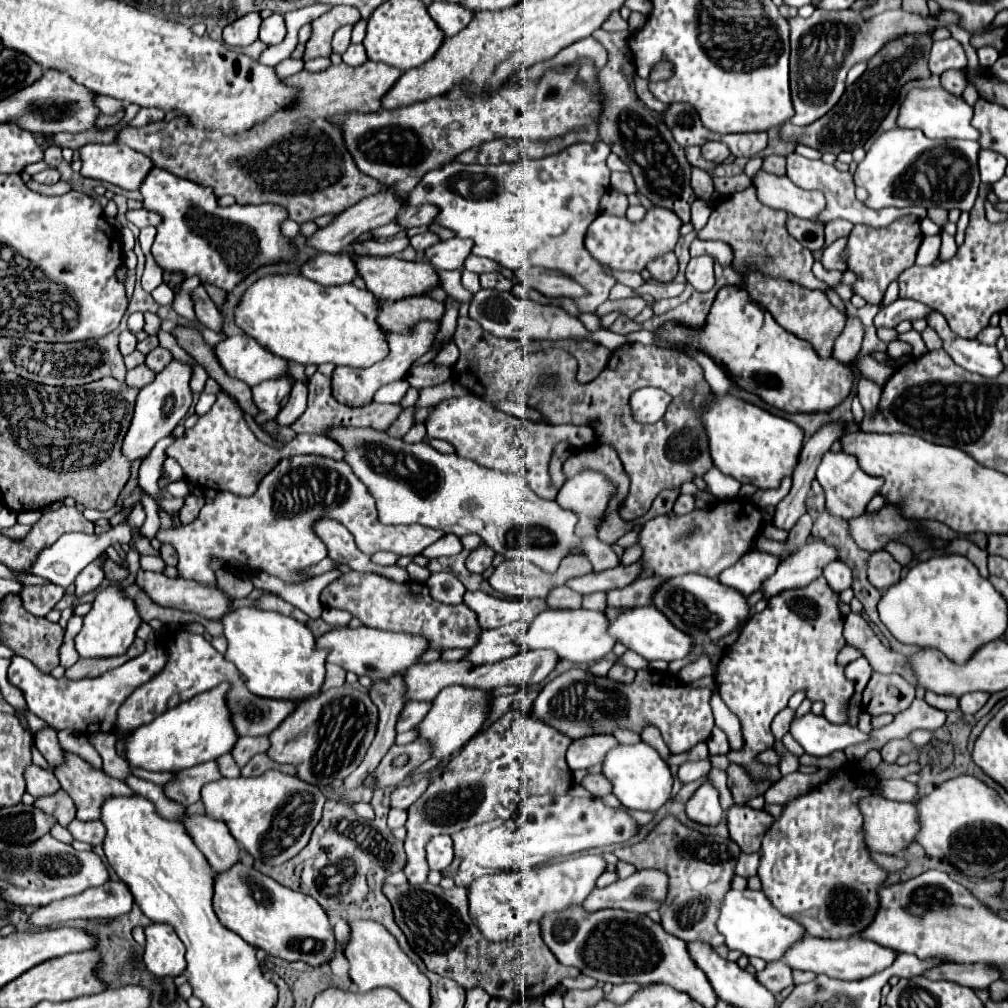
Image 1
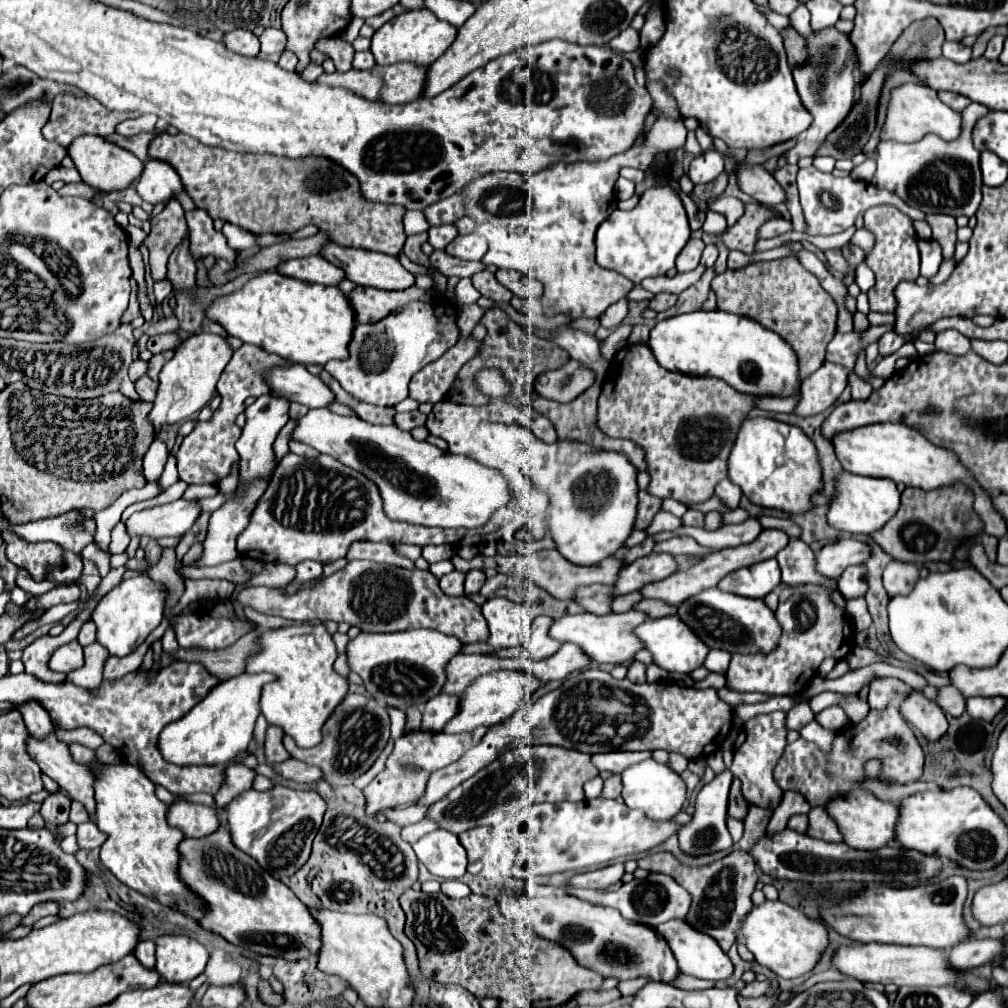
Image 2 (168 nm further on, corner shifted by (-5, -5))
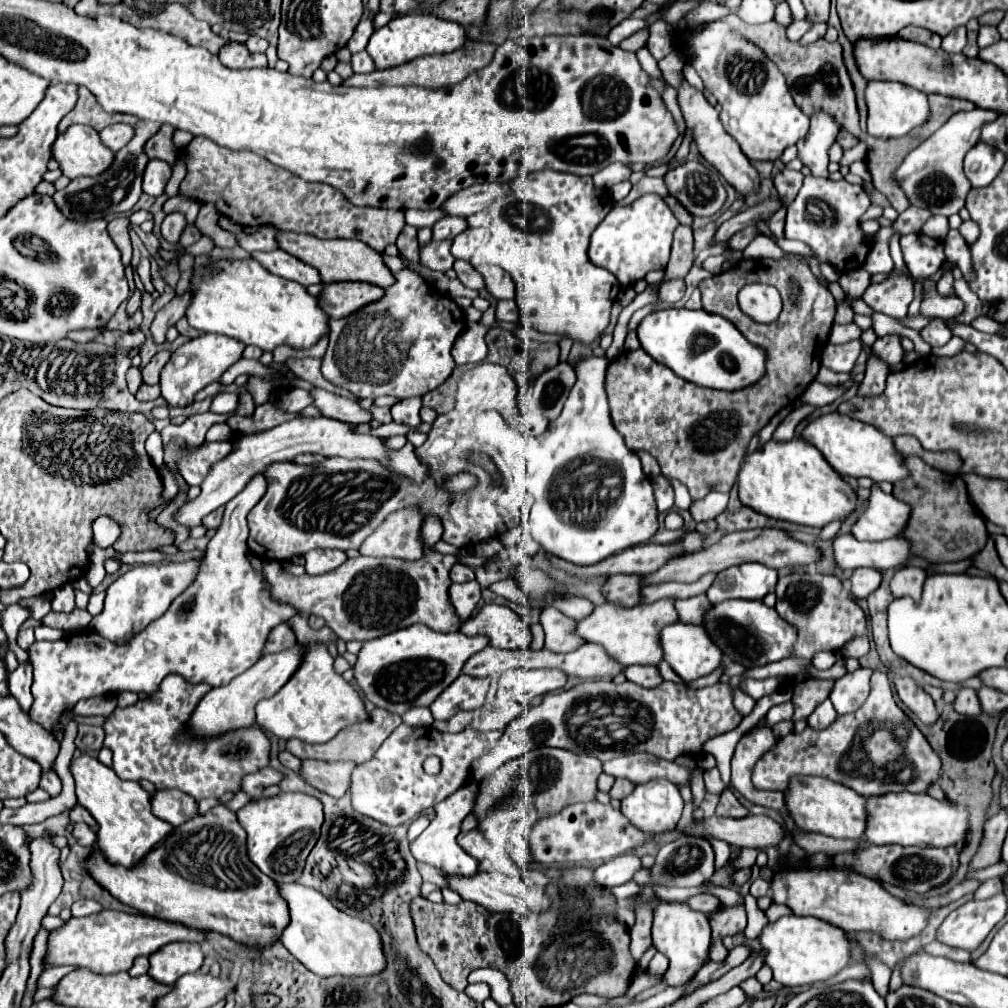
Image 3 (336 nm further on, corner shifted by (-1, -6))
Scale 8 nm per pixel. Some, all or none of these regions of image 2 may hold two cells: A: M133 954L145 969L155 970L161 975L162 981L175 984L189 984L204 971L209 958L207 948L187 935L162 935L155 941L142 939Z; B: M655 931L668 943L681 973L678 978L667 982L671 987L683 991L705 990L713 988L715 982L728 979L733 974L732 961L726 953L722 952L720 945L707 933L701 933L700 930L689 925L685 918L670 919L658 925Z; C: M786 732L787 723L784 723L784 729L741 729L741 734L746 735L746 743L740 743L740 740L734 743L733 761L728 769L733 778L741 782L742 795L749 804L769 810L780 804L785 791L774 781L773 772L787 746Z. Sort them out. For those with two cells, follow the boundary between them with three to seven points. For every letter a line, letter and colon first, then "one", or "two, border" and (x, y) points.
A: two, border (154, 941), (154, 955), (155, 969)
B: two, border (681, 974), (709, 979), (713, 983)
C: one

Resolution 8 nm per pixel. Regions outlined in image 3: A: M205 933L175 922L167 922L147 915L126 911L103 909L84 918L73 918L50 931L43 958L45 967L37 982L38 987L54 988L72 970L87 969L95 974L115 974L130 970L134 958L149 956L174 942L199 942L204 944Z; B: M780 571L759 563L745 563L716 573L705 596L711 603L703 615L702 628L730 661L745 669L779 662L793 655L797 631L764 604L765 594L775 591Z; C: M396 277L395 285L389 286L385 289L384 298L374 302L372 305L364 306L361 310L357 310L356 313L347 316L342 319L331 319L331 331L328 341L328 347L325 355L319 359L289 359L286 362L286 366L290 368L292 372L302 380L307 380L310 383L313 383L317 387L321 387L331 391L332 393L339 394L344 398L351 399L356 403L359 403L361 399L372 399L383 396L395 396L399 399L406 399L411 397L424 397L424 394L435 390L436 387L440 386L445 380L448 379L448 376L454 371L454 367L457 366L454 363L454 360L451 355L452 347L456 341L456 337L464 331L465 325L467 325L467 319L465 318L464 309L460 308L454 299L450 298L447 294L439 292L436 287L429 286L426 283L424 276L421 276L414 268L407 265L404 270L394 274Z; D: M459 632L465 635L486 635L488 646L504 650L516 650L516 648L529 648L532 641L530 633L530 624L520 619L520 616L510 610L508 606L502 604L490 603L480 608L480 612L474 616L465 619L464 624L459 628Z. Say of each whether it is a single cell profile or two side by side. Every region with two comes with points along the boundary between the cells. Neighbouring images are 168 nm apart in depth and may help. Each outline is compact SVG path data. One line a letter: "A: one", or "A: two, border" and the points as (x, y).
A: two, border (45, 967), (67, 964), (73, 965), (76, 968)
B: two, border (762, 599), (730, 598), (711, 603)
C: two, border (320, 360), (320, 372), (329, 382), (344, 387), (360, 399)
D: one

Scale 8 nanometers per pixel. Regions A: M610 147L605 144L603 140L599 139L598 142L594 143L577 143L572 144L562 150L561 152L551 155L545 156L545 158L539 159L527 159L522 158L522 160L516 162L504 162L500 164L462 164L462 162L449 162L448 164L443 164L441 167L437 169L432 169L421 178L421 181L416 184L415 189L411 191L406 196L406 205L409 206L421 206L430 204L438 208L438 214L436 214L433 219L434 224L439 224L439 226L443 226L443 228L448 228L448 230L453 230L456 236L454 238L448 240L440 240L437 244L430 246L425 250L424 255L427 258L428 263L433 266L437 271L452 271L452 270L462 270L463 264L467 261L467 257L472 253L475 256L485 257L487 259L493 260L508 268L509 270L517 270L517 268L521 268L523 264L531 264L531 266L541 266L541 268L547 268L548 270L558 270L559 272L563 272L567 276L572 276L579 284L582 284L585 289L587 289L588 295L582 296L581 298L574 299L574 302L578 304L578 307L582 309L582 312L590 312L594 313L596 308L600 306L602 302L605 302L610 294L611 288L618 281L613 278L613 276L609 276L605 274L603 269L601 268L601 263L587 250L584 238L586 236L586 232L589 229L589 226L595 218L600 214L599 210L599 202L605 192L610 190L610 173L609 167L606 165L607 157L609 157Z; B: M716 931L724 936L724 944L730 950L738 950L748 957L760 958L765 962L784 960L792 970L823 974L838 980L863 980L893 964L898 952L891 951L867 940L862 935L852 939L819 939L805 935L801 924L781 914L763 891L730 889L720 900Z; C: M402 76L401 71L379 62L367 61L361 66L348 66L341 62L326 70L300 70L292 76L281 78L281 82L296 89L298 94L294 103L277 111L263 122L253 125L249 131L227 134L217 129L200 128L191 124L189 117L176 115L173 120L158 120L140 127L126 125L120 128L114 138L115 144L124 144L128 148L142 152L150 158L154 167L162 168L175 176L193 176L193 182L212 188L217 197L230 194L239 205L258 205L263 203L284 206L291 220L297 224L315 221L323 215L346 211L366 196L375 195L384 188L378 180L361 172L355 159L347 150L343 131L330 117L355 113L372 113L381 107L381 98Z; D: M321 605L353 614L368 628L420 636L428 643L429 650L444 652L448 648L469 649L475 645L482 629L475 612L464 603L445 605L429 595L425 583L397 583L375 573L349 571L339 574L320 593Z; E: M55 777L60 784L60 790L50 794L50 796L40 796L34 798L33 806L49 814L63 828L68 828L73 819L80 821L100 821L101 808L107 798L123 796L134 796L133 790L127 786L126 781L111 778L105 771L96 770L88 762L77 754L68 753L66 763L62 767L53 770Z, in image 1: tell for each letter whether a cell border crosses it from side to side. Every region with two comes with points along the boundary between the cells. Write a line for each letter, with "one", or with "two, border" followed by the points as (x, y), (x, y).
A: two, border (456, 234), (458, 237), (469, 238), (473, 242), (472, 252)
B: two, border (804, 935), (784, 952), (782, 958)
C: one
D: one
E: two, border (60, 789), (70, 798), (75, 808), (76, 818)

